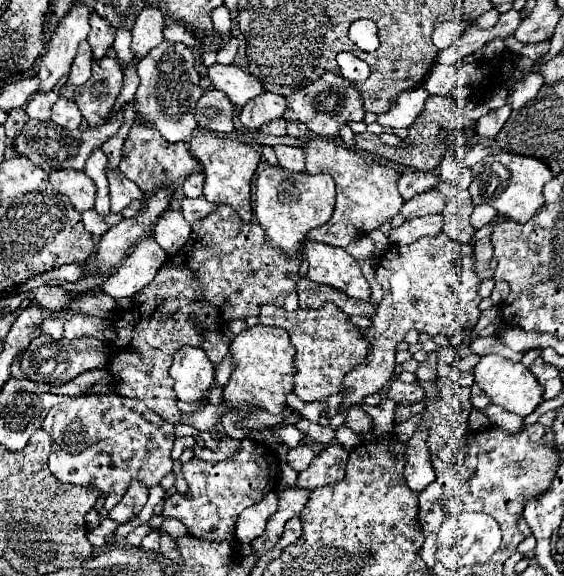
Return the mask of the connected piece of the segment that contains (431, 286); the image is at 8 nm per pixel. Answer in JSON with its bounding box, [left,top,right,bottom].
[331,233,481,427]

